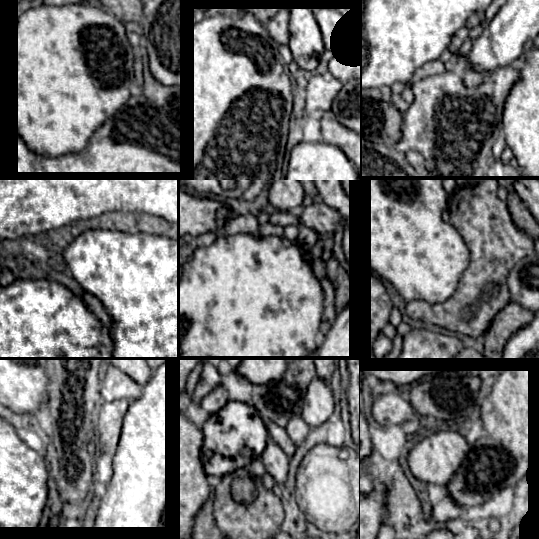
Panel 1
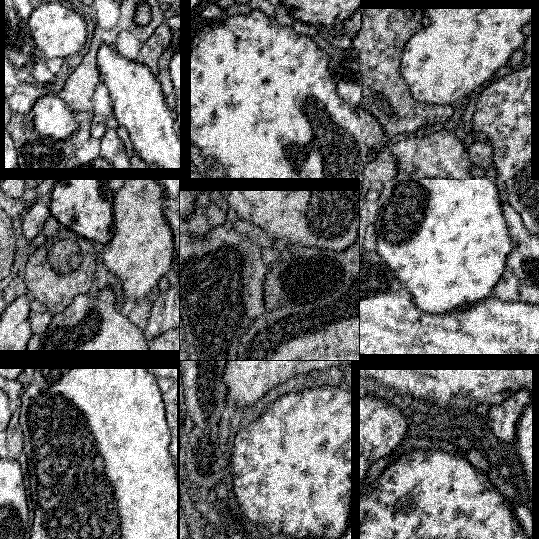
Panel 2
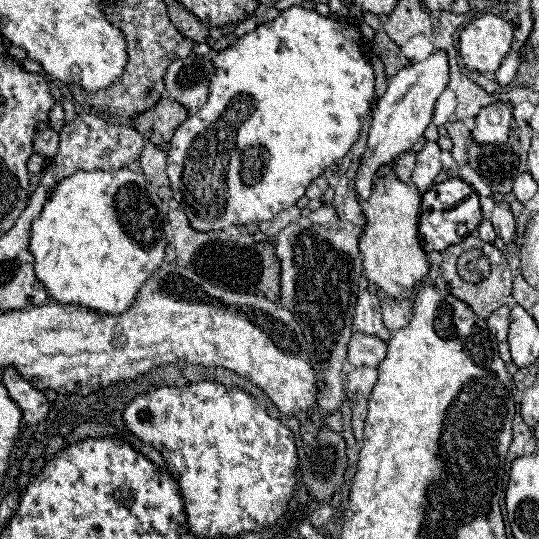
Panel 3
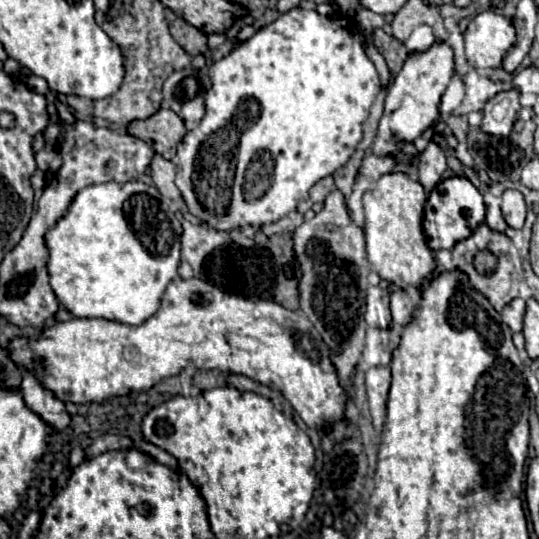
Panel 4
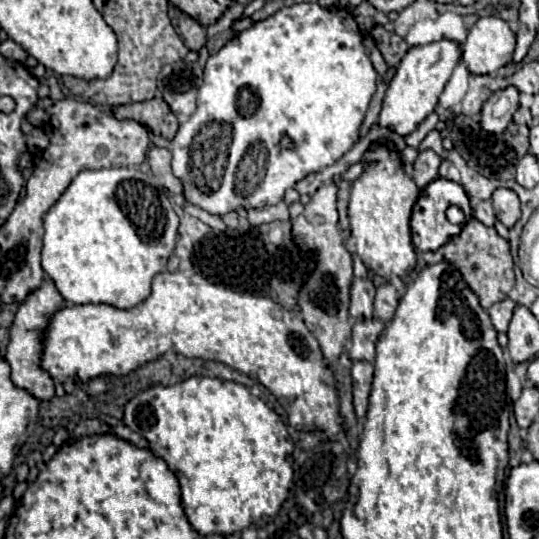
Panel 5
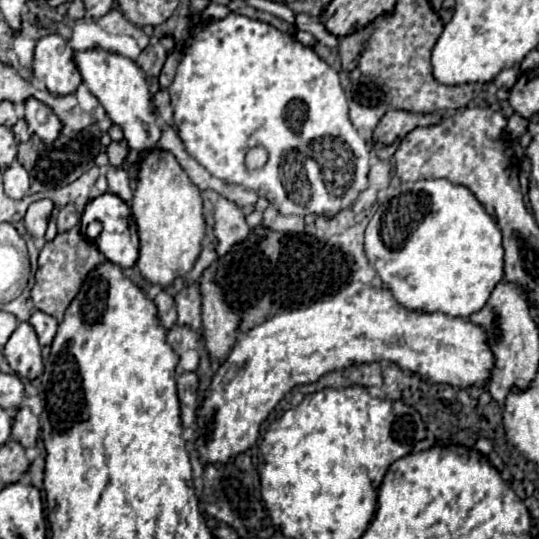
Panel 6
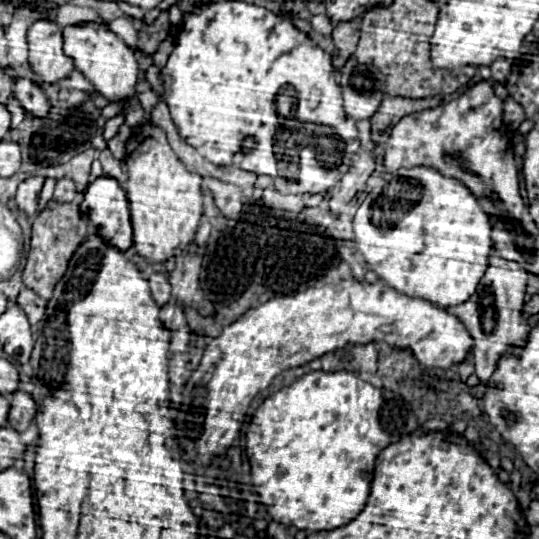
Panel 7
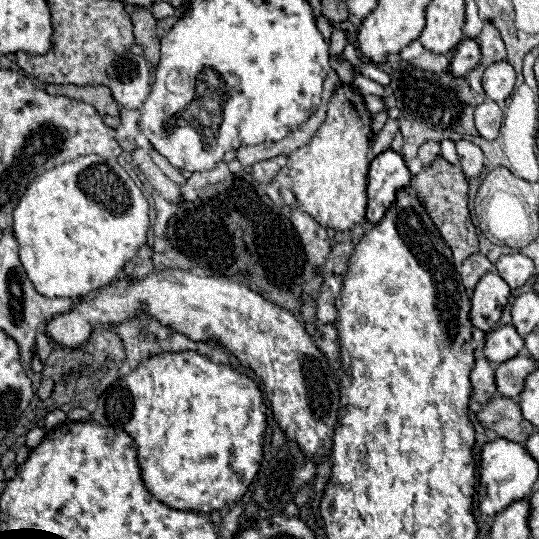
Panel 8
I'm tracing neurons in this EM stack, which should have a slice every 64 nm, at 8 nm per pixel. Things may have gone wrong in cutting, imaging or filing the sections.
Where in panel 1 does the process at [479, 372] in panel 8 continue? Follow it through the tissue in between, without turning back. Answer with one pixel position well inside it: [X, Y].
[321, 90]

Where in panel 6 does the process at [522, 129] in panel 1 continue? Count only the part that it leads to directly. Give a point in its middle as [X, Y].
[168, 211]

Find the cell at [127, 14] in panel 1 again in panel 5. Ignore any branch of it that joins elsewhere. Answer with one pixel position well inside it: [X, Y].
[160, 158]

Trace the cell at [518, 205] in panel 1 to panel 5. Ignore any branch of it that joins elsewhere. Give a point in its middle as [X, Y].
[193, 33]

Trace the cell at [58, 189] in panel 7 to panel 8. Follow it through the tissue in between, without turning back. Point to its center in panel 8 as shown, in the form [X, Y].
[429, 152]

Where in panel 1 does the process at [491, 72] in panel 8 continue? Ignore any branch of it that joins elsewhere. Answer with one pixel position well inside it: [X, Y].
[319, 403]

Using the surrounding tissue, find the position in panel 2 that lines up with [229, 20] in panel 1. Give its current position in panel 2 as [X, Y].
[91, 318]

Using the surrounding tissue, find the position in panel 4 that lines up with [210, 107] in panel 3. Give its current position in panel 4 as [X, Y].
[214, 116]

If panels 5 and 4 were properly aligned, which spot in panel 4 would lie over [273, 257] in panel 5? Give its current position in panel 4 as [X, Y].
[284, 263]

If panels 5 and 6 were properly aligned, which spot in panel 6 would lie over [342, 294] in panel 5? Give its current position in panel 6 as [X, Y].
[205, 309]

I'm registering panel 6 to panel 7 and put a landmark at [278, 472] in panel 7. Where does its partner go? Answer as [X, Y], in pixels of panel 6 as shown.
[289, 486]

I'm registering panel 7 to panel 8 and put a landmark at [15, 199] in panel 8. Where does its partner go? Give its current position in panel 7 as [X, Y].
[483, 206]

